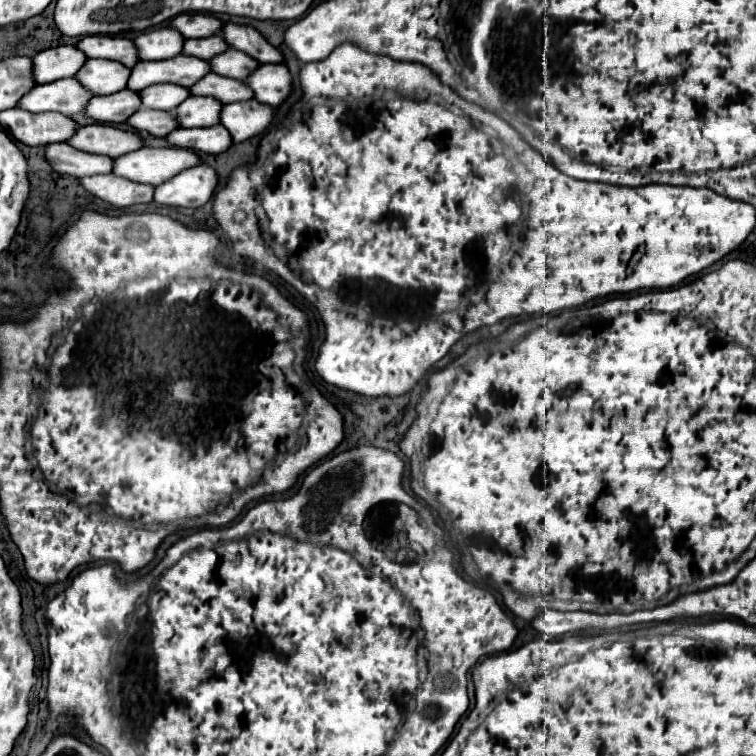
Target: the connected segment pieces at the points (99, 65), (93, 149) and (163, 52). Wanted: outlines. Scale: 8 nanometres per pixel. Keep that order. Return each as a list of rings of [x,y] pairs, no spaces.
[[[89,60],[75,78],[83,82],[95,96],[115,94],[127,86],[131,68],[111,60]]]
[[[91,124],[79,128],[77,134],[69,140],[69,144],[91,154],[119,158],[123,154],[143,148],[143,138],[137,132],[121,130],[109,124]]]
[[[171,26],[147,30],[135,38],[141,60],[167,60],[183,52],[183,34]]]

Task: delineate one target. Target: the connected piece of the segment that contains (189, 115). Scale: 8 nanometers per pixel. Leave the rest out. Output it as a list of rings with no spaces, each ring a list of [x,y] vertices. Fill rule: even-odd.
[[[189,96],[177,108],[177,120],[181,128],[201,128],[201,126],[215,126],[221,122],[221,102],[211,96]]]

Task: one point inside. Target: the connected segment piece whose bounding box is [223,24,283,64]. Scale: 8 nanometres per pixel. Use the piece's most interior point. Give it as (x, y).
(245, 38)

